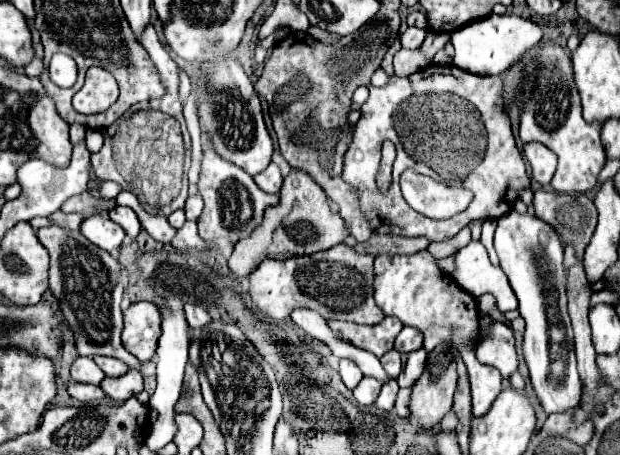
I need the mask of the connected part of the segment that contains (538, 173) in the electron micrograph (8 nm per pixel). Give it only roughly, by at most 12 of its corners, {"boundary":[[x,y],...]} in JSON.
{"boundary":[[543,143],[523,145],[533,179],[549,185],[557,155]]}

